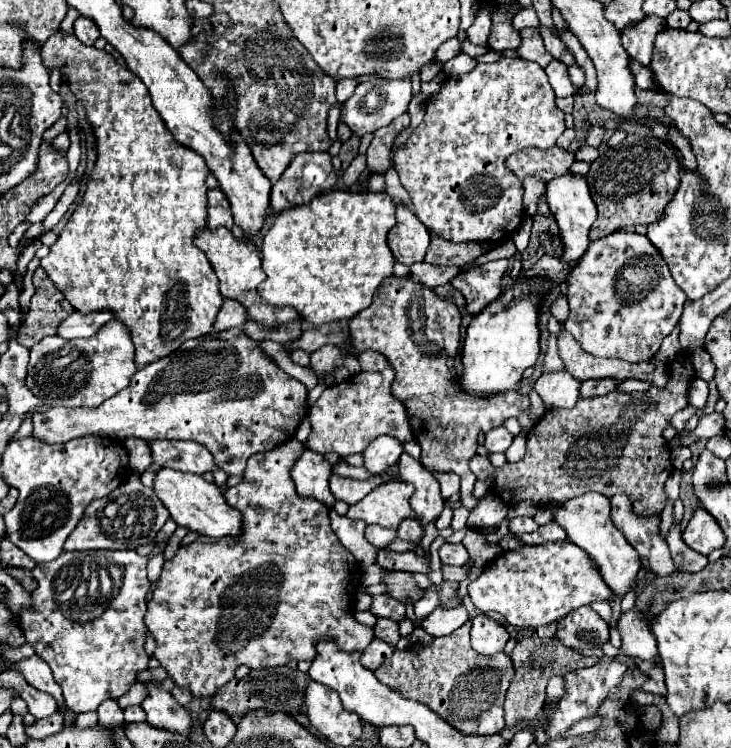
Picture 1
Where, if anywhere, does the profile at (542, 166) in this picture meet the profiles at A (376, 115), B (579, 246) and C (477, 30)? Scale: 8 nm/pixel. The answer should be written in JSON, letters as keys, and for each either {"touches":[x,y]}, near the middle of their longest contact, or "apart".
{"A":"apart","B":{"touches":[556,176]},"C":"apart"}

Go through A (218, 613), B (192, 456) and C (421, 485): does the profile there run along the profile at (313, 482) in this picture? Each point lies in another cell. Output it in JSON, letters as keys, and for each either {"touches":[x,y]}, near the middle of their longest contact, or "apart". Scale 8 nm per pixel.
{"A":{"touches":[296,489]},"B":"apart","C":"apart"}

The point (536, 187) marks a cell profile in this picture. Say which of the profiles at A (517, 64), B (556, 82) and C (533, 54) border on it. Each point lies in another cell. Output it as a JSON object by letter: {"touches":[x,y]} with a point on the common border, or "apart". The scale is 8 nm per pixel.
{"A":{"touches":[522,197]},"B":"apart","C":"apart"}

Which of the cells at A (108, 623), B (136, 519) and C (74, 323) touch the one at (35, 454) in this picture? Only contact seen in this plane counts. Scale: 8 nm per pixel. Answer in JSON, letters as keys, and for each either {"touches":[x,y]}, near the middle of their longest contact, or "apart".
{"A":{"touches":[52,559]},"B":{"touches":[90,503]},"C":"apart"}

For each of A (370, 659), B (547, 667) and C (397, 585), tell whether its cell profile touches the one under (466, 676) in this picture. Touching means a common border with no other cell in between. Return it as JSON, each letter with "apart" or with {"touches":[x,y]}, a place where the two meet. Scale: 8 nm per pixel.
{"A":{"touches":[385,660]},"B":{"touches":[507,690]},"C":"apart"}

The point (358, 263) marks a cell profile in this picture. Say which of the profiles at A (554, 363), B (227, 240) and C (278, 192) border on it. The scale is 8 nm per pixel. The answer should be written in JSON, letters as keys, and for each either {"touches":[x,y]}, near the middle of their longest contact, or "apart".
{"A":"apart","B":{"touches":[264,299]},"C":{"touches":[306,203]}}

